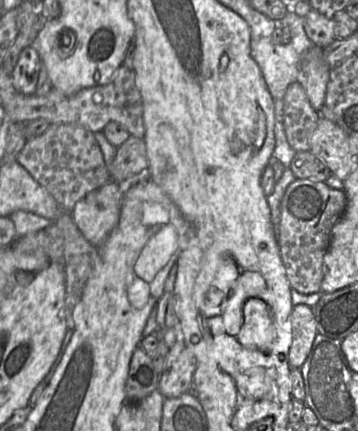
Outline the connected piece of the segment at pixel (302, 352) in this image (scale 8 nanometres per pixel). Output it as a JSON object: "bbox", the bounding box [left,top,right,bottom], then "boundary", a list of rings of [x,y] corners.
{"bbox":[288,304,318,369],"boundary":[[[305,304],[293,306],[291,328],[292,343],[288,362],[291,369],[300,369],[306,361],[318,333],[313,309]]]}

